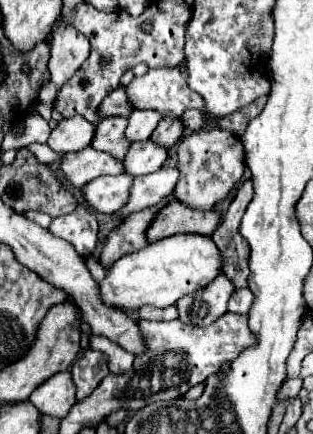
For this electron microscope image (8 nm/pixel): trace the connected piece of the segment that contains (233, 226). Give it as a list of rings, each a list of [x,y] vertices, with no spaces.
[[[249,178],[239,186],[233,202],[229,204],[229,210],[227,210],[223,222],[211,234],[213,242],[219,246],[219,250],[225,256],[223,272],[235,284],[235,288],[247,288],[249,244],[241,236],[239,224],[241,224],[241,216],[243,216],[247,204],[251,202],[251,198],[253,198],[253,184]]]

